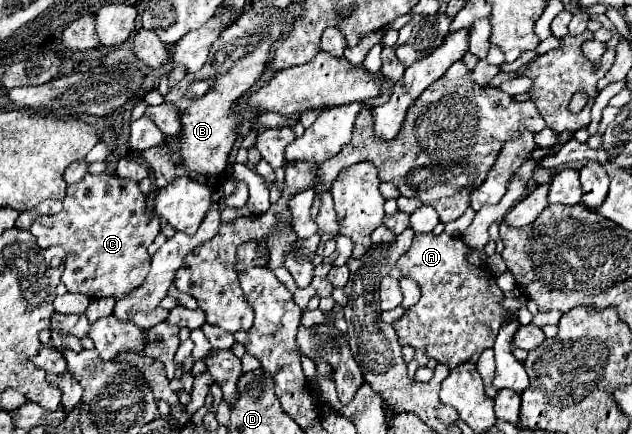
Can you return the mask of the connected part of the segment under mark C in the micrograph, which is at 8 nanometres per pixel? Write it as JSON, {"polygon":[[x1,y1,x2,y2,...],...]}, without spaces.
{"polygon":[[86,173,82,181,68,185,68,193,64,199,64,209,56,215,40,215,30,233,36,237,40,247,60,245,66,251,66,271,62,275,62,283,70,293,82,293,90,299,114,297,122,299,130,291,134,291,148,275,150,255,148,247,160,233,160,219,146,209,146,195,142,193,136,181,128,181,116,177,114,173]]}

